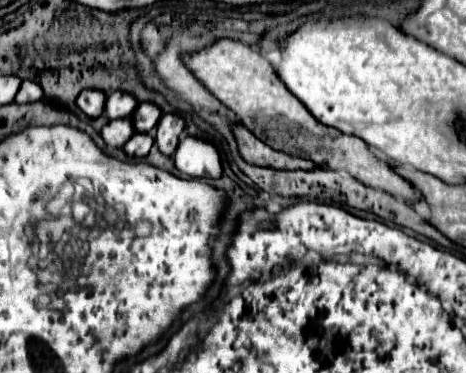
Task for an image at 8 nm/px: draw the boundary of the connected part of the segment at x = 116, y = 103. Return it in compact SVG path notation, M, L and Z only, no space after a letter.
M114 91L106 99L106 109L104 115L108 119L120 119L120 117L130 117L134 113L134 107L138 107L138 101L134 95L126 91Z

